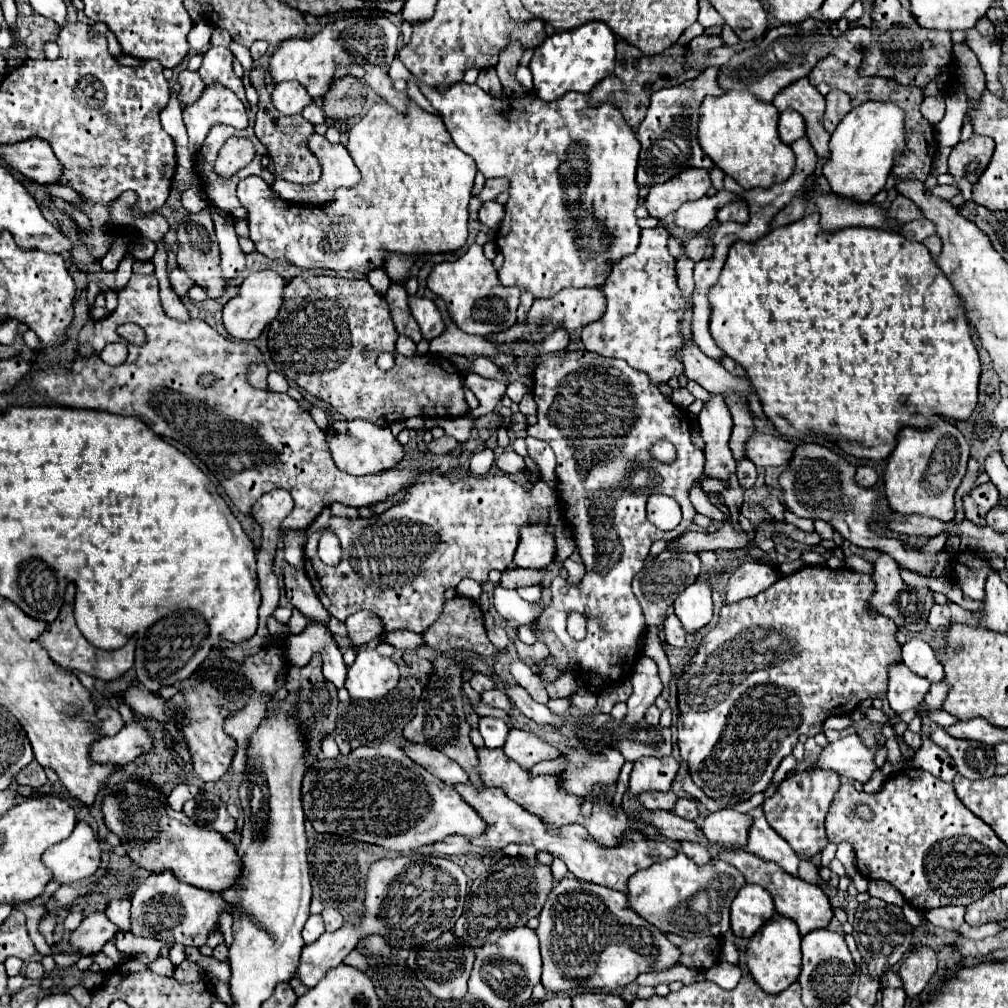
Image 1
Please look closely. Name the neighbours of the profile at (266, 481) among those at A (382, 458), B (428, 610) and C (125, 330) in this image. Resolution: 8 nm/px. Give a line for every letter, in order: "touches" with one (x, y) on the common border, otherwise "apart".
A: touches (352, 473)
B: touches (416, 479)
C: touches (129, 342)

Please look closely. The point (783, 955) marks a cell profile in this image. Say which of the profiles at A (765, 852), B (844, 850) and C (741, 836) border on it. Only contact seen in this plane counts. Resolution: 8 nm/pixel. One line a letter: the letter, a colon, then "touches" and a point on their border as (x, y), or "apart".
A: apart
B: apart
C: apart

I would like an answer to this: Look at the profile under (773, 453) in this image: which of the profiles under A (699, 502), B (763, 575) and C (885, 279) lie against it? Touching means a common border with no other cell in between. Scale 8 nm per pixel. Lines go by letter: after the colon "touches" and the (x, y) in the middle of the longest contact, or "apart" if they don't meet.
A: apart
B: apart
C: touches (788, 437)

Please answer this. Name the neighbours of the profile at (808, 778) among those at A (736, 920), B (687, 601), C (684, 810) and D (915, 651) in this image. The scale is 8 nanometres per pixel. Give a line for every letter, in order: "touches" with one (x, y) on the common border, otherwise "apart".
A: apart
B: apart
C: apart
D: apart

